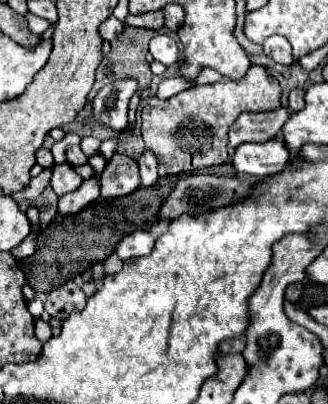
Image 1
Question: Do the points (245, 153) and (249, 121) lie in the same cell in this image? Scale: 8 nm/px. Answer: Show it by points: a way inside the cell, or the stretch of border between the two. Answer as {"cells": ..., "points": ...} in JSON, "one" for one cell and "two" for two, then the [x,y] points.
{"cells":"two","points":[[230,152],[233,152],[240,144],[262,143],[280,136]]}

